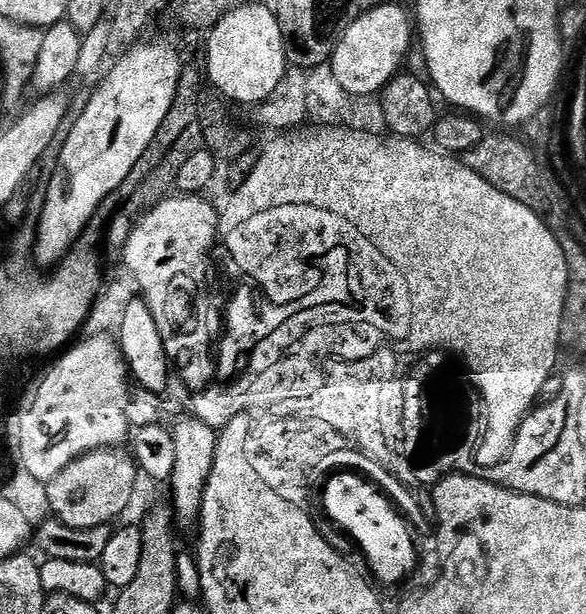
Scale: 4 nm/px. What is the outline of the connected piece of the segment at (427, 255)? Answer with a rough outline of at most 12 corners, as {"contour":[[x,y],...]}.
{"contour":[[344,131],[259,154],[258,208],[399,257],[413,341],[479,372],[501,464],[555,375],[557,236],[461,159]]}

